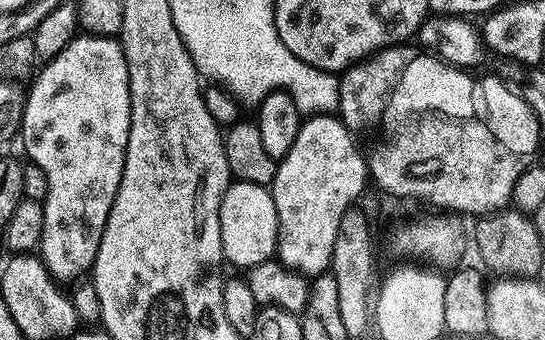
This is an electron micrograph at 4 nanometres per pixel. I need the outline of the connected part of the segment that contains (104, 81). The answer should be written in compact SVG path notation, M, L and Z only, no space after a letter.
M77 35L43 68L32 90L27 90L24 116L18 121L18 134L24 140L27 160L42 167L48 184L43 200L44 225L40 229L38 256L57 282L75 282L83 278L96 261L102 231L106 227L114 195L118 195L118 183L122 183L126 143L130 135L128 64L116 37Z

